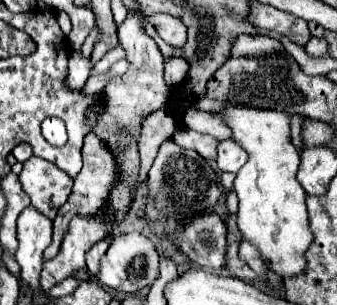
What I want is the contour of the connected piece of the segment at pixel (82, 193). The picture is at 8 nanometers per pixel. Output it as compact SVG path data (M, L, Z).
M91 128L89 136L85 136L85 144L83 144L83 168L75 176L75 184L73 184L73 192L71 192L69 200L59 208L57 218L53 220L53 242L45 250L47 260L57 256L57 248L61 246L61 236L65 234L65 228L67 228L67 224L73 216L77 216L77 214L95 216L99 212L101 204L105 204L105 196L109 196L109 188L113 188L113 184L117 182L115 168L117 168L117 164L113 164L113 158L109 156L109 150L105 148L105 144L101 144L101 140L97 140L97 136Z

